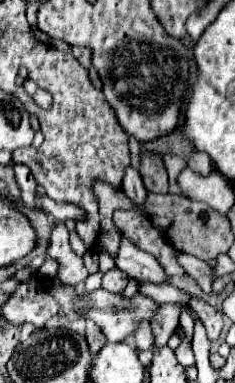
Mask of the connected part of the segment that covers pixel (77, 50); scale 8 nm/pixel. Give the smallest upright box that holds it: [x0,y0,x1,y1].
[71,47,91,70]

